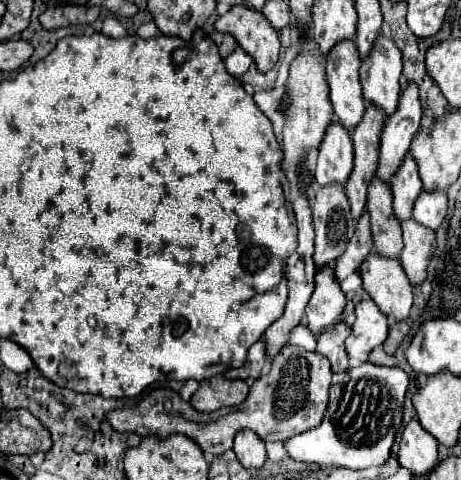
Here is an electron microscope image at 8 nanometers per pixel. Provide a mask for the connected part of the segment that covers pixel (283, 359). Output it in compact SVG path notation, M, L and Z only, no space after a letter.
M283 346L279 354L271 360L271 366L265 374L257 378L251 386L245 406L225 408L219 412L219 418L205 418L197 410L193 410L175 390L157 388L149 392L135 408L113 410L107 414L111 426L119 432L135 432L139 436L157 436L167 438L167 434L185 434L193 442L199 444L203 452L213 456L223 454L233 446L233 438L237 430L249 428L263 442L285 442L291 436L297 436L305 430L317 428L323 420L329 400L331 386L331 366L329 360L317 352L307 352L297 346Z

